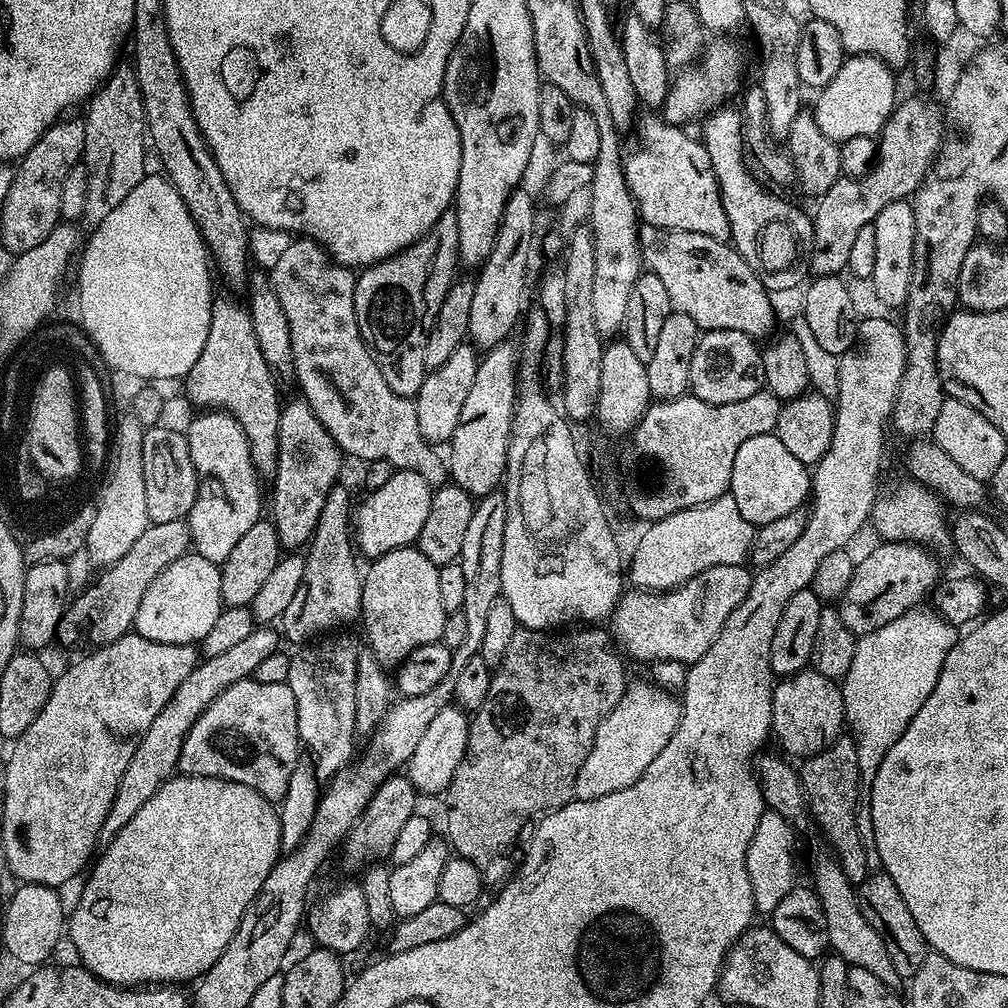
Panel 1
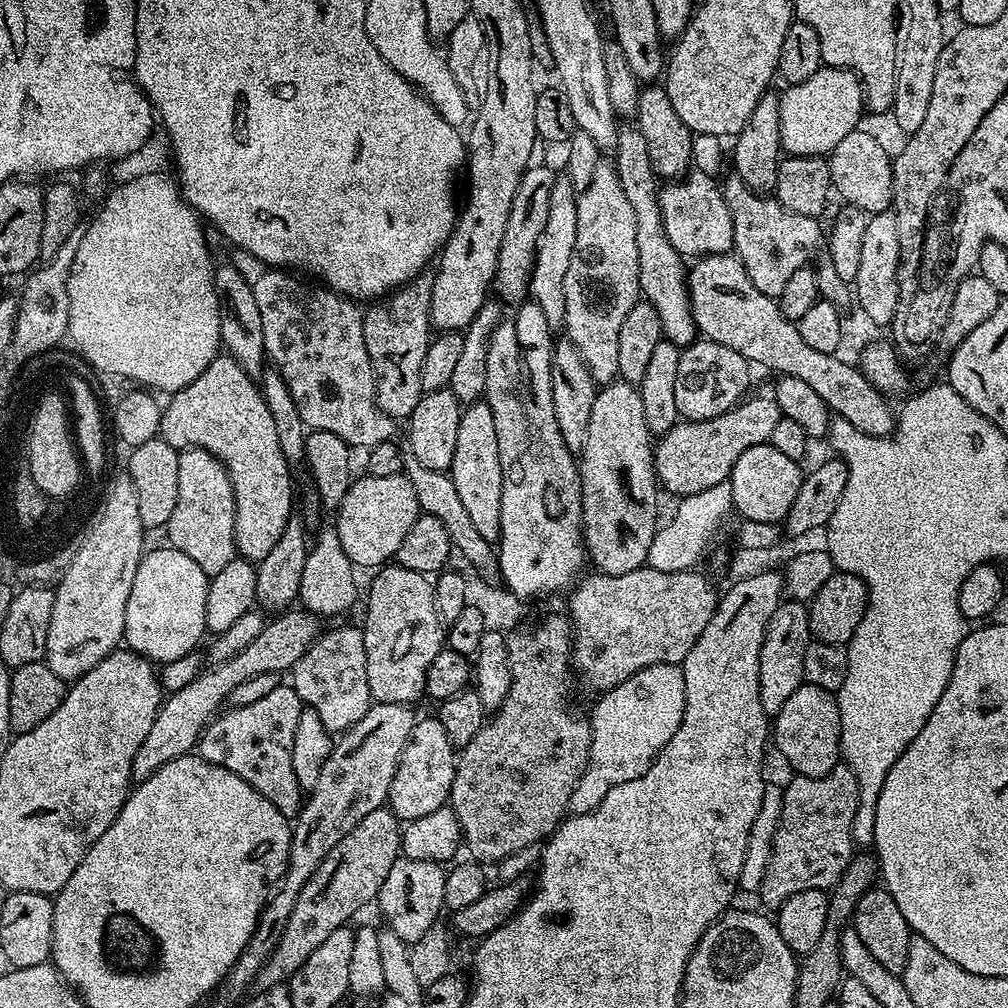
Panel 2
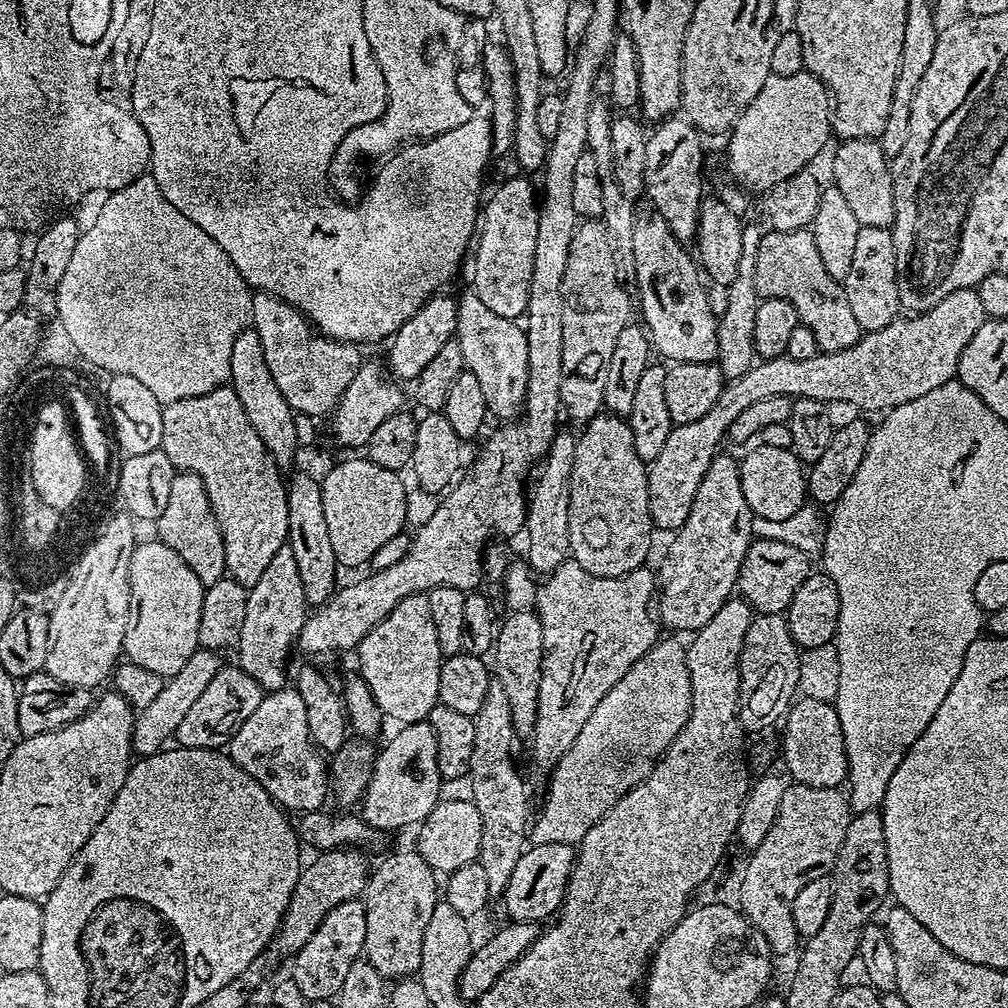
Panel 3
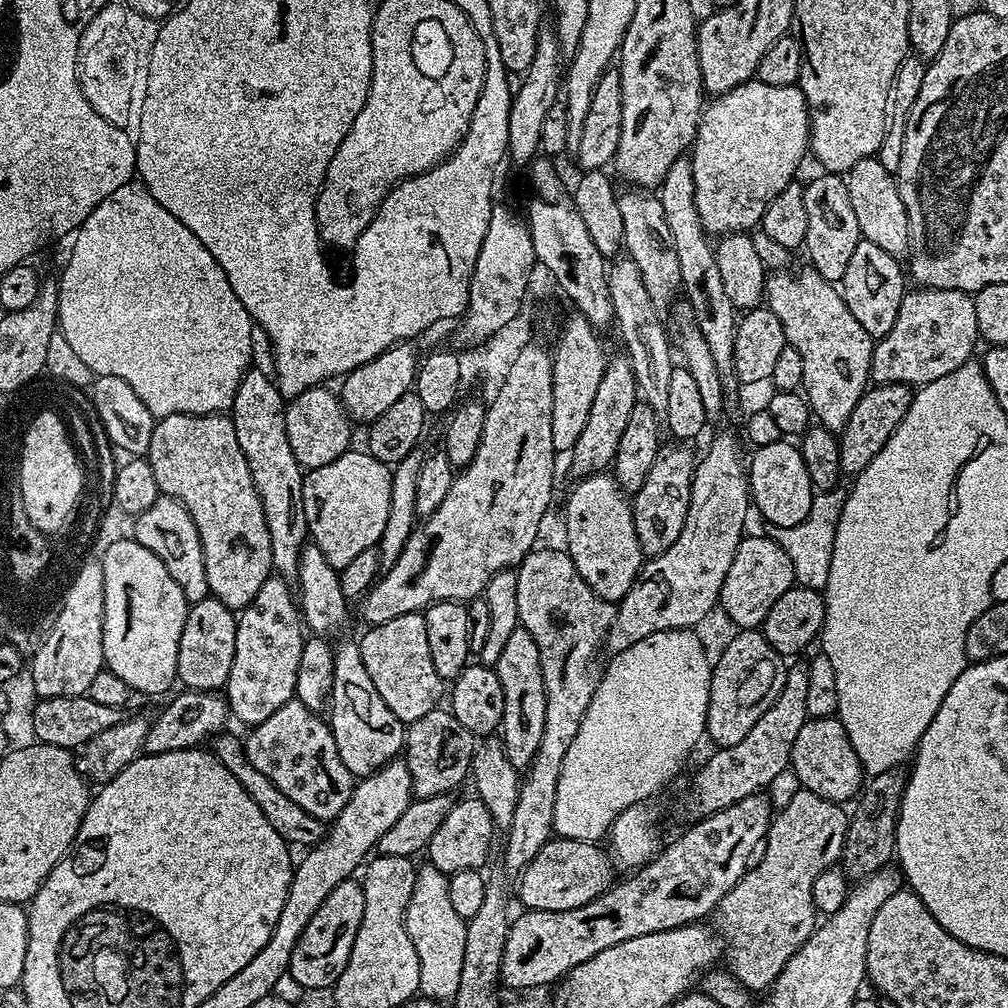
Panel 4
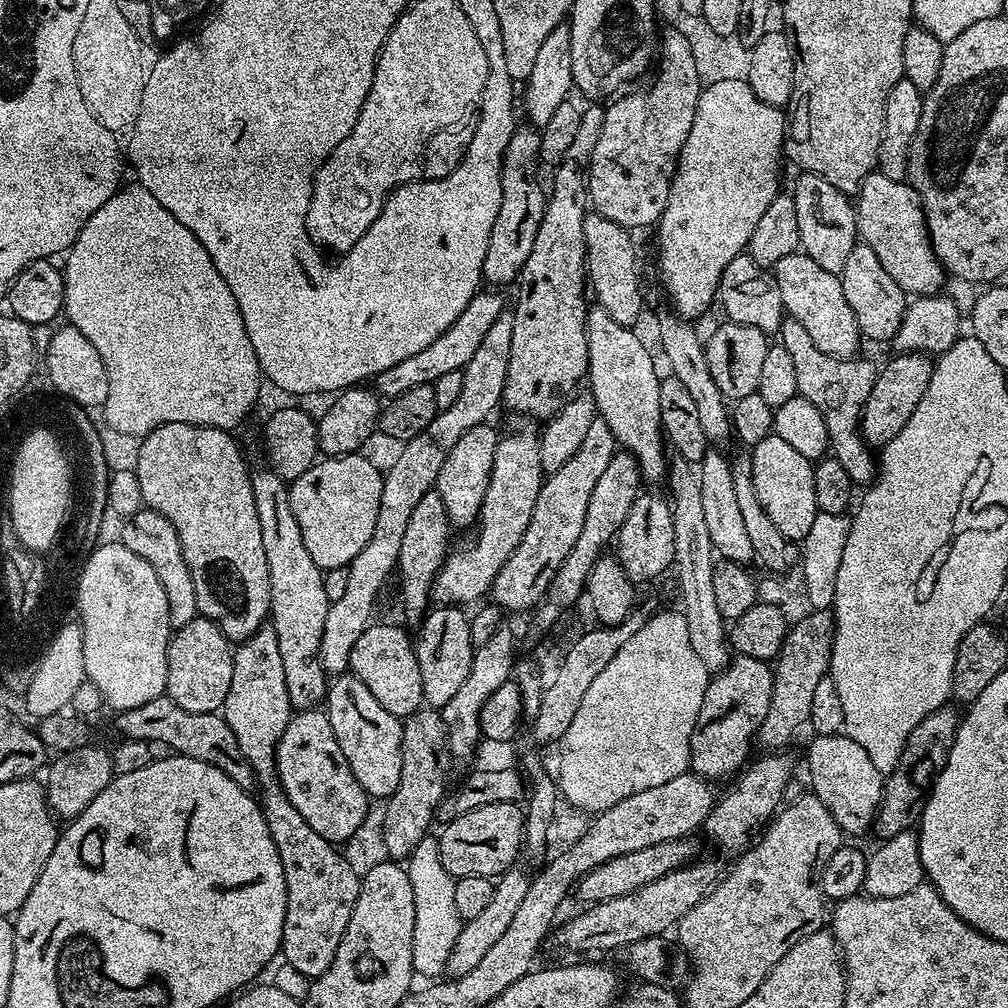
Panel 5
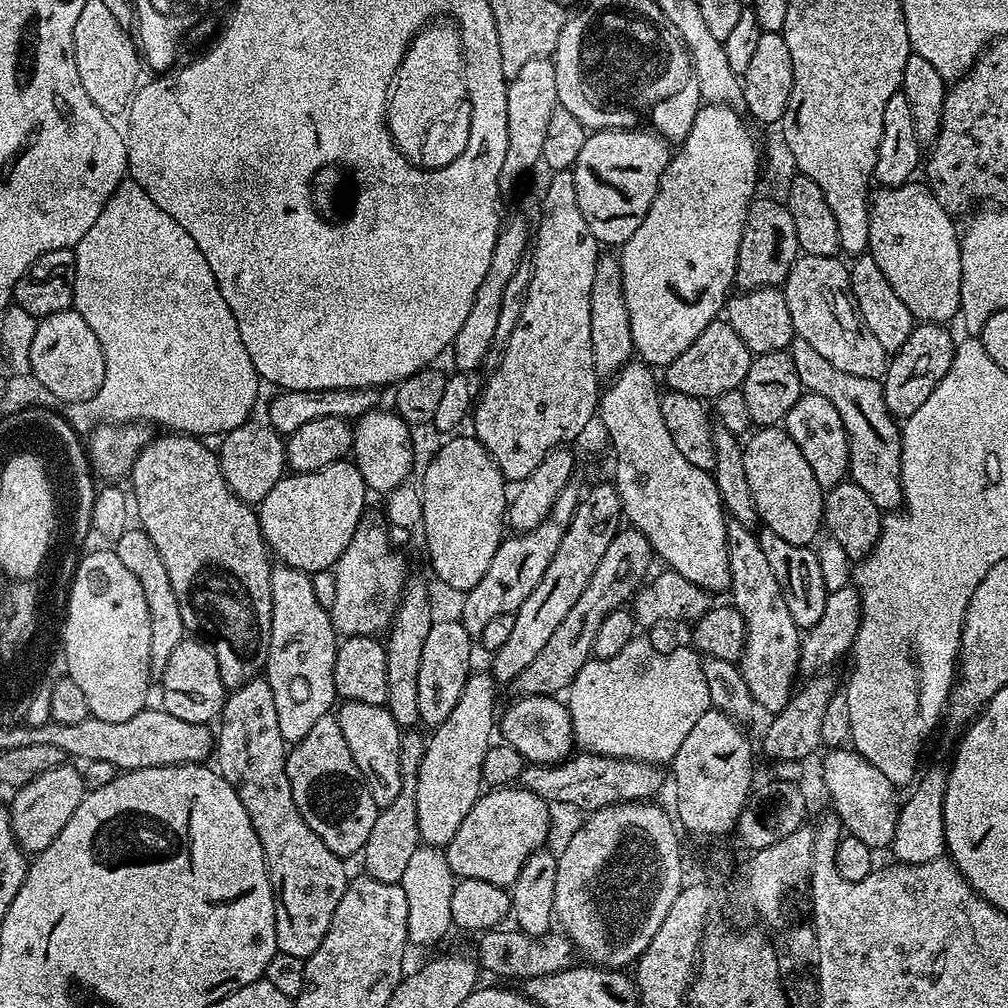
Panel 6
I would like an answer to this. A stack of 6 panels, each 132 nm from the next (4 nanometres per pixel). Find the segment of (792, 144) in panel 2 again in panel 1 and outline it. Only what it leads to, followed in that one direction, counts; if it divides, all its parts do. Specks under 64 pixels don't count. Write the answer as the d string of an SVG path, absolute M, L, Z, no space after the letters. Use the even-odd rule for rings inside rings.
M849 55L832 81L819 89L814 115L822 134L837 142L863 136L879 137L898 103L896 80L897 73L877 56Z

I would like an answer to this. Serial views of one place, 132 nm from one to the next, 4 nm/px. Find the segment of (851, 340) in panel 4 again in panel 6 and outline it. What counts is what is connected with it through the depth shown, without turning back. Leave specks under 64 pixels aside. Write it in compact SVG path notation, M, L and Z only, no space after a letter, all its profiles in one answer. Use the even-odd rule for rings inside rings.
M799 338L793 339L790 355L801 385L809 392L822 394L822 398L830 398L830 402L834 402L834 410L840 412L842 426L848 435L848 476L852 483L862 486L862 490L870 494L874 506L881 510L899 509L904 503L900 481L902 428L886 406L883 383L874 378L842 373L826 362L809 342Z

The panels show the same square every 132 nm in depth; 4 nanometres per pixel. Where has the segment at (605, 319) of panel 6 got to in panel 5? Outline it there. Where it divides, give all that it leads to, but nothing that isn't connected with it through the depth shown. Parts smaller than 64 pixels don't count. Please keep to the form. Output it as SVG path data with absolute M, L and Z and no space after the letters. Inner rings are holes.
M588 214L584 218L584 267L586 284L596 295L595 303L614 322L635 325L640 311L644 308L644 292L640 289L640 272L636 269L636 244L632 241L633 233L610 222L610 218L599 214Z

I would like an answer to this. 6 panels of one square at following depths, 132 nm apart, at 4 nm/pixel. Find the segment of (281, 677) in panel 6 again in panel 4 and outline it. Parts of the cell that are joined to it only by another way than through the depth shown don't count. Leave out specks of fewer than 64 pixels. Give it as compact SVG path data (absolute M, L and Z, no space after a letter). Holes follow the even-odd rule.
M249 367L248 373L242 378L232 399L230 415L234 422L234 434L238 434L238 446L242 446L242 454L246 454L246 466L250 466L250 478L254 478L258 498L266 514L266 530L270 530L272 567L275 575L283 576L285 580L292 582L298 574L300 555L304 545L310 540L302 502L302 486L306 472L300 467L298 458L294 458L294 450L290 448L290 438L286 438L286 414L284 413L286 397L276 387L275 379L269 373L267 376L262 369L256 367Z

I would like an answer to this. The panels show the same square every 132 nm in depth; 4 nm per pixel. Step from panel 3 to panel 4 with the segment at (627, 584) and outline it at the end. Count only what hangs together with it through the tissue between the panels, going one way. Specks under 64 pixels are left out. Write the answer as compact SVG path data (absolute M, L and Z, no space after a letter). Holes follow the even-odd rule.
M537 547L528 553L522 563L515 569L518 578L518 618L520 619L520 627L525 628L529 634L534 637L534 642L538 642L538 654L542 658L542 678L546 686L546 727L542 729L542 743L538 746L538 754L534 754L532 764L526 770L526 775L520 781L520 793L518 794L518 802L514 806L514 818L510 820L510 827L506 829L508 842L504 846L503 867L509 873L519 873L534 858L534 854L538 854L538 850L542 850L542 846L546 846L546 842L553 839L554 833L554 798L558 798L558 774L562 774L562 761L566 759L566 750L570 750L570 742L574 742L574 734L578 734L578 726L582 726L582 718L586 714L586 706L590 706L590 698L594 698L594 690L598 679L598 668L596 672L596 655L602 652L602 645L606 634L610 630L610 626L616 617L617 605L611 600L604 600L598 594L594 594L594 590L590 590L590 586L586 586L586 582L582 578L582 574L578 574L578 566L574 566L574 562L567 554L567 551L556 548Z

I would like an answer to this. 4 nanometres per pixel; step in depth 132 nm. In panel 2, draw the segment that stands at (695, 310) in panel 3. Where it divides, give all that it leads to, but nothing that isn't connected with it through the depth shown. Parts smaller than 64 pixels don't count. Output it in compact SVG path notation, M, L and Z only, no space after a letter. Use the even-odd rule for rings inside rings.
M631 127L620 128L614 149L614 163L622 190L626 198L630 198L630 206L634 209L634 224L638 226L640 294L647 304L658 310L663 339L669 340L671 344L687 346L697 339L698 331L691 310L691 298L688 296L686 260L678 250L674 250L674 246L670 246L670 238L666 238L658 195L658 177L650 162L650 150L646 150L646 138L642 138L639 127Z

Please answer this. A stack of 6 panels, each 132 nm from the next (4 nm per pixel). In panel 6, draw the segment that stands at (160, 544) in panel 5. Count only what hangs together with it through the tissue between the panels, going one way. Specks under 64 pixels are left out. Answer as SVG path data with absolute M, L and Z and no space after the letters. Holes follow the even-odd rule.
M130 526L126 529L114 541L114 551L126 570L138 578L142 594L146 594L146 606L150 610L150 666L153 677L159 678L166 670L166 662L170 662L170 654L174 654L174 646L186 636L182 613L178 611L178 598L174 598L174 590L170 590L170 578L166 574L166 565L162 563L162 554L158 554L158 546L150 542L143 528Z

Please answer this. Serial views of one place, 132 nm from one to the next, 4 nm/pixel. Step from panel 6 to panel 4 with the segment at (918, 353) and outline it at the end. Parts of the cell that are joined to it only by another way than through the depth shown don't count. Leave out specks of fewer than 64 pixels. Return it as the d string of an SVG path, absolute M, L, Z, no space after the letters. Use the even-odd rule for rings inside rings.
M878 384L869 387L864 396L854 406L854 414L850 414L850 422L838 433L840 441L840 467L845 473L855 474L866 470L870 462L874 462L874 454L890 442L894 430L906 418L906 410L912 405L913 389L906 384Z

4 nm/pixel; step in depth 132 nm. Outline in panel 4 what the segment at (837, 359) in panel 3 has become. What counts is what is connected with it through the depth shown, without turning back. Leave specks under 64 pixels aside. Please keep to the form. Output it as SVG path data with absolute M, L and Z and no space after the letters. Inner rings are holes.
M917 287L916 292L905 291L902 306L898 306L898 318L894 318L894 326L875 341L872 349L873 385L906 384L923 386L938 378L946 378L950 370L958 370L965 362L973 359L976 344L980 340L978 330L978 314L974 310L974 299L962 290L946 290L945 288ZM680 442L665 443L660 450L660 457L650 466L646 482L631 497L634 514L634 530L638 530L638 542L645 557L651 558L670 550L674 538L682 534L684 519L690 506L692 493L692 472L696 469L696 460L691 447Z

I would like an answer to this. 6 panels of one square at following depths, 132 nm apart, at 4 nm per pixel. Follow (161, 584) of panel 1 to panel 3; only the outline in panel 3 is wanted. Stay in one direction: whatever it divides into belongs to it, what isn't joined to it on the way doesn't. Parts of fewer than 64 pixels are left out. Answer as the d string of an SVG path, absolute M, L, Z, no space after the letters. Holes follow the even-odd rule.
M158 538L137 543L132 549L130 578L130 610L124 635L123 655L142 670L165 678L177 676L200 648L198 622L202 618L205 584Z

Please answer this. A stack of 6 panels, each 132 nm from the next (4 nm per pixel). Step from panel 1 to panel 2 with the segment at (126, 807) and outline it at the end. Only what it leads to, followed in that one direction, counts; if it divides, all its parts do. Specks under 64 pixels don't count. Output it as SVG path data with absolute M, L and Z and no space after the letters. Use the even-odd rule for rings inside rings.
M284 610L279 613L277 620L269 619L264 625L262 634L246 646L234 658L221 660L205 667L199 676L190 682L190 686L182 686L182 690L171 693L161 703L158 714L154 718L154 726L150 726L150 734L146 734L142 746L138 746L138 754L132 759L132 778L139 782L150 778L166 762L170 762L179 756L189 755L199 745L200 734L212 723L220 703L227 701L232 691L246 678L258 674L287 673L306 654L306 650L316 641L318 627L316 628L317 617L309 611Z

